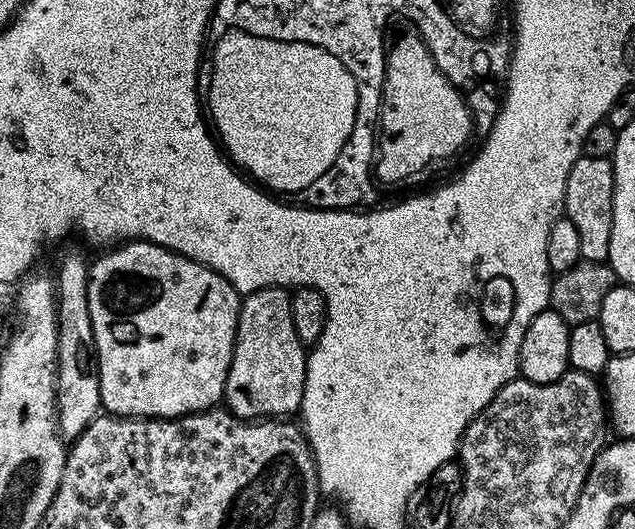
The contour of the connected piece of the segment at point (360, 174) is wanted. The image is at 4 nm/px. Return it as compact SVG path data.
M387 52L380 54L380 67L376 67L376 79L368 79L368 71L360 75L360 83L364 85L361 95L361 107L358 123L354 133L345 146L345 150L335 158L334 165L322 173L320 180L312 184L304 196L304 205L314 207L316 210L351 210L361 206L368 195L372 185L372 170L376 159L376 146L378 143L378 120L379 111L383 99L372 91L376 83L384 83L385 79L385 57Z

